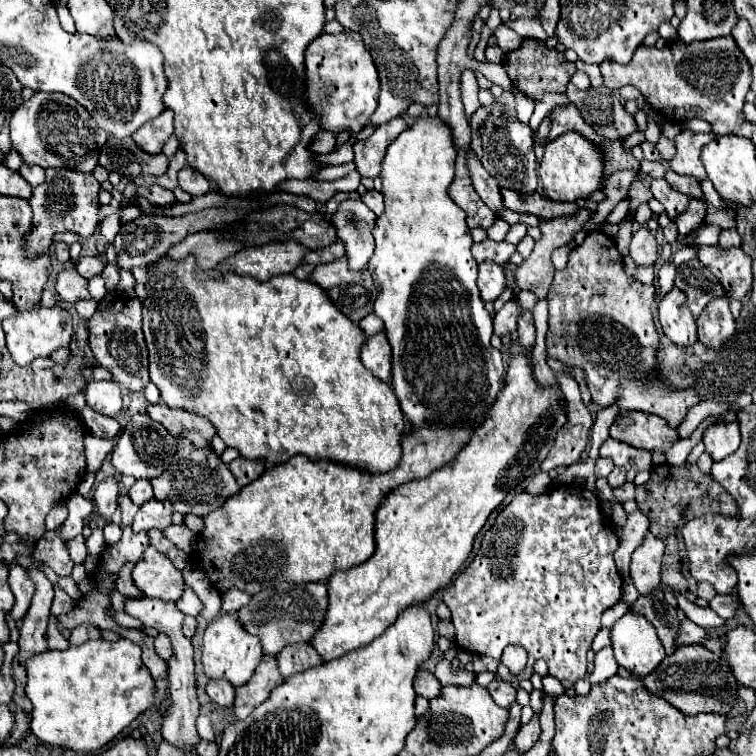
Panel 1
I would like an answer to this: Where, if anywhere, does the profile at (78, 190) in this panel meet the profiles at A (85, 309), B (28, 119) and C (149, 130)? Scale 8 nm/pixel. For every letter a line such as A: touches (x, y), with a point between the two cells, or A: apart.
A: apart
B: touches (69, 168)
C: apart

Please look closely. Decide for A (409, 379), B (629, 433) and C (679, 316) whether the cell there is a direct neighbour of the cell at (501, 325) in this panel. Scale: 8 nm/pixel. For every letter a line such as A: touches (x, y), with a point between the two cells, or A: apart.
A: touches (492, 324)
B: apart
C: apart

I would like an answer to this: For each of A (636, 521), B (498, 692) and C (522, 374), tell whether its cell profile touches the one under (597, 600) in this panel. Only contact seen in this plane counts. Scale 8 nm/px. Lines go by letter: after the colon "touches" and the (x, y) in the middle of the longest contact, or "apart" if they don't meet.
A: touches (615, 552)
B: touches (506, 681)
C: touches (449, 582)

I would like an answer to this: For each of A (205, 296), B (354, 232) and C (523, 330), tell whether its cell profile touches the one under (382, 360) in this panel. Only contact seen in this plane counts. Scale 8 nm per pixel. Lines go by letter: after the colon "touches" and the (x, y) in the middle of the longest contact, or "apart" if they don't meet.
A: touches (366, 367)
B: apart
C: apart

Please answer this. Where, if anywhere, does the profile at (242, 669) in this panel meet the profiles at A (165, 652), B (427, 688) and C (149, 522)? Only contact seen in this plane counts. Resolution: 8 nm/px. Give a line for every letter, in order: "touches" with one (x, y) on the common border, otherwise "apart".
A: apart
B: apart
C: apart

